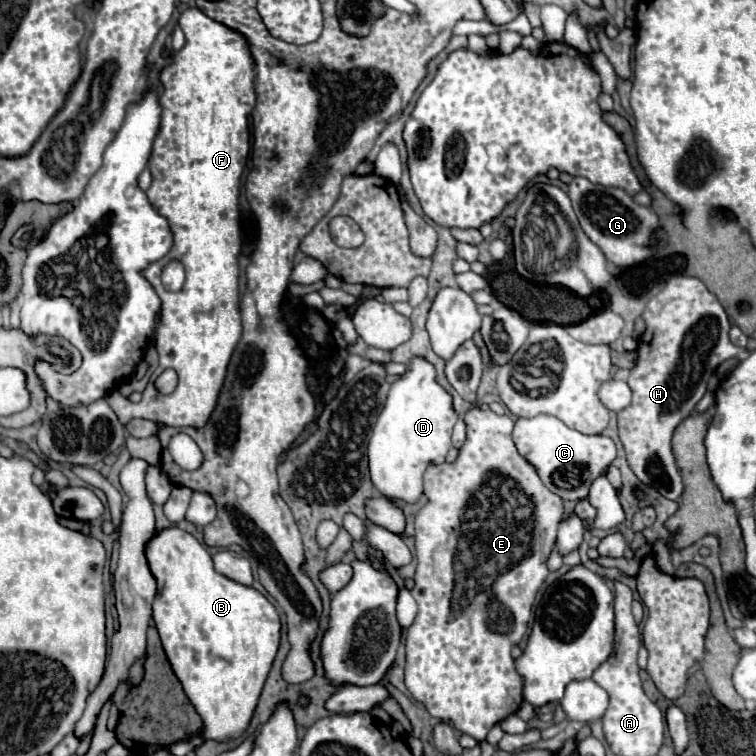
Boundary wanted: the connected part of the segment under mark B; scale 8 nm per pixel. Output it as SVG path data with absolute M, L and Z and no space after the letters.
M178 527L160 531L146 545L146 559L158 581L158 597L154 599L152 609L162 647L188 699L194 703L206 725L204 735L216 741L238 737L252 719L262 685L278 651L280 617L276 607L254 587L240 585L216 573L210 553L190 533Z

